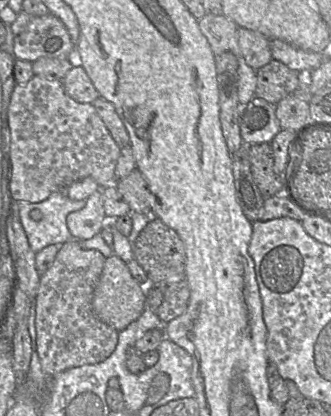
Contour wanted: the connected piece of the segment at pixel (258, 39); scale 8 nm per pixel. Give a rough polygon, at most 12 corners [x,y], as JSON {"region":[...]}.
{"region":[[239,27],[238,44],[254,71],[273,59],[270,40]]}

